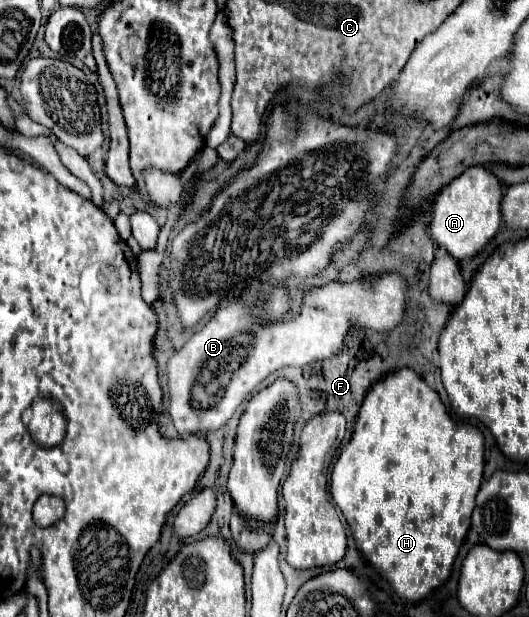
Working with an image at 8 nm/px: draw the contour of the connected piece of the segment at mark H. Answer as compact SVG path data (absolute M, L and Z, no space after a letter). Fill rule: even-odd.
M404 367L400 371L388 373L384 379L374 383L372 389L368 391L368 395L364 397L360 413L356 417L356 427L354 427L352 439L342 449L342 453L340 453L340 457L338 457L336 465L334 465L332 481L330 481L330 493L332 493L332 499L336 501L336 505L340 507L340 511L344 513L344 517L346 517L346 521L348 521L348 525L352 529L352 535L356 539L358 549L374 565L374 569L384 579L388 579L388 583L394 587L394 591L400 597L404 597L408 601L422 601L432 589L442 585L448 579L450 571L452 571L452 563L454 563L454 559L458 555L458 549L460 549L468 529L470 529L470 517L472 517L472 511L474 511L476 493L478 493L478 489L482 485L482 473L484 473L484 435L472 425L452 421L450 415L446 413L446 407L440 401L438 393L434 389L430 389L426 385L426 381L414 369Z

